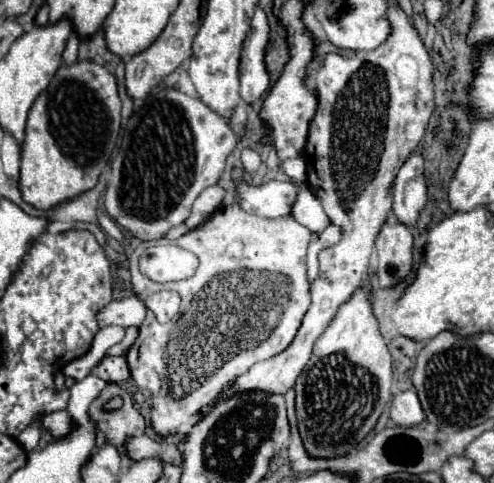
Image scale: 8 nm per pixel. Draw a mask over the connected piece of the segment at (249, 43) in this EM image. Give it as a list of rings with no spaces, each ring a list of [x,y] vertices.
[[[255,7],[251,19],[251,29],[243,41],[239,77],[241,77],[241,97],[245,103],[253,103],[269,89],[269,75],[263,63],[263,51],[269,41],[269,23],[261,7]]]

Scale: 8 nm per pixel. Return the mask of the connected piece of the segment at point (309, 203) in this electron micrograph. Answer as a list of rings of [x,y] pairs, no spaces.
[[[303,187],[297,195],[297,201],[293,205],[293,211],[291,211],[291,217],[295,221],[299,221],[301,225],[305,225],[311,233],[323,233],[327,227],[329,227],[329,217],[325,215],[323,207],[321,207],[321,201],[313,195],[311,189]]]

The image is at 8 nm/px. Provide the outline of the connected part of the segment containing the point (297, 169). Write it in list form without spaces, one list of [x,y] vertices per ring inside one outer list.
[[[301,157],[297,159],[287,159],[283,163],[279,163],[279,167],[293,179],[293,181],[305,181],[307,175],[305,175],[305,161]]]

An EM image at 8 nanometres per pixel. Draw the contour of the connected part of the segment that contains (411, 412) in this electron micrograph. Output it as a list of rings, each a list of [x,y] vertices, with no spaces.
[[[413,389],[397,393],[391,401],[391,419],[401,427],[415,427],[425,421],[425,413],[421,409],[419,397]]]

